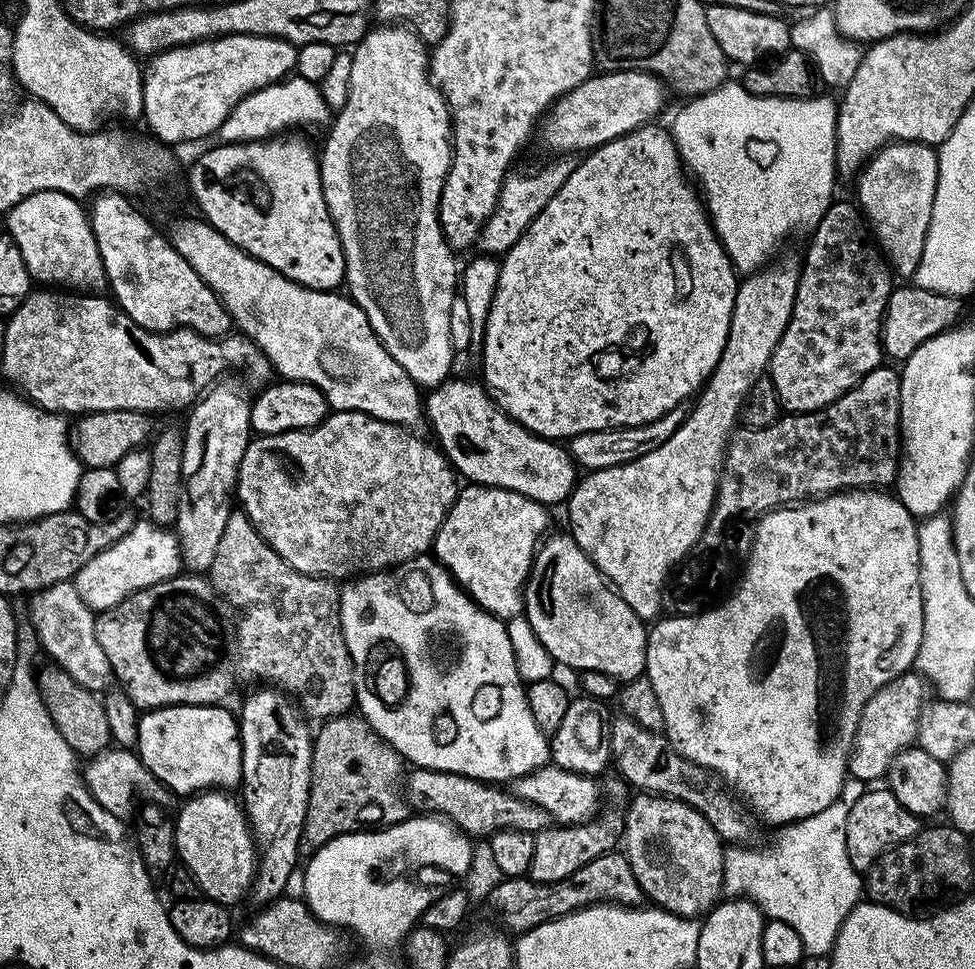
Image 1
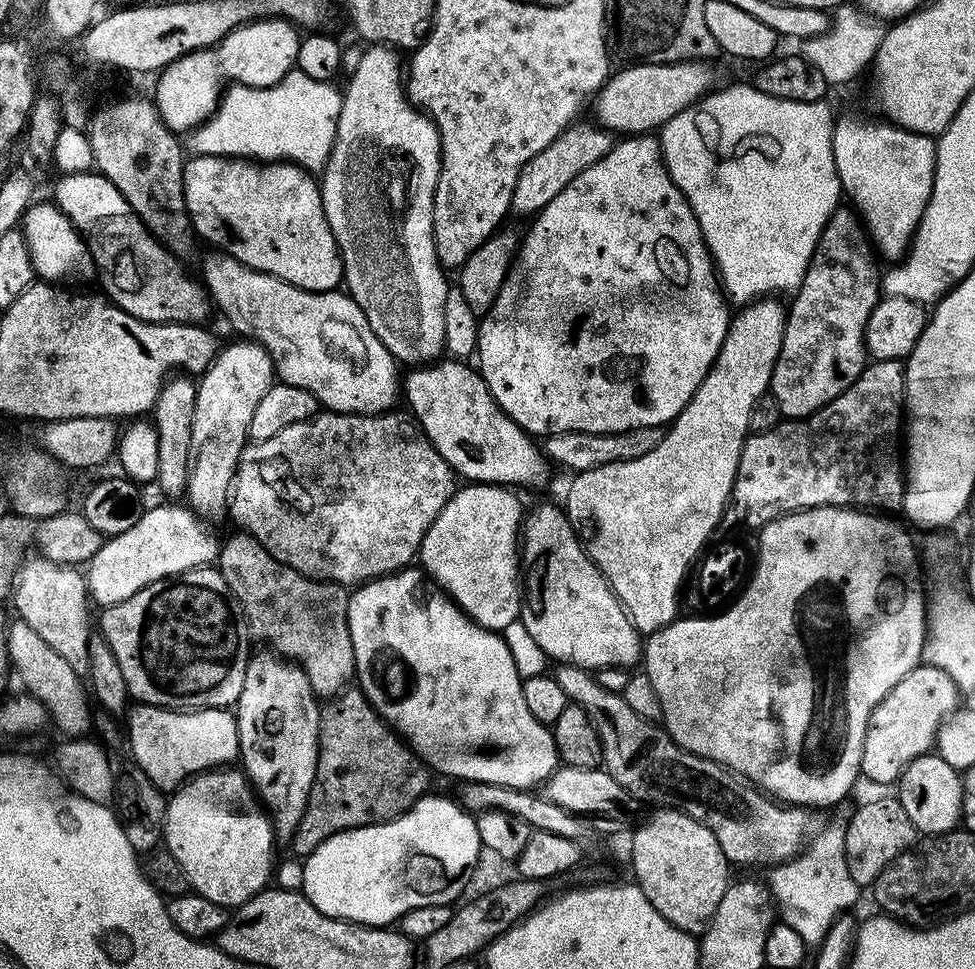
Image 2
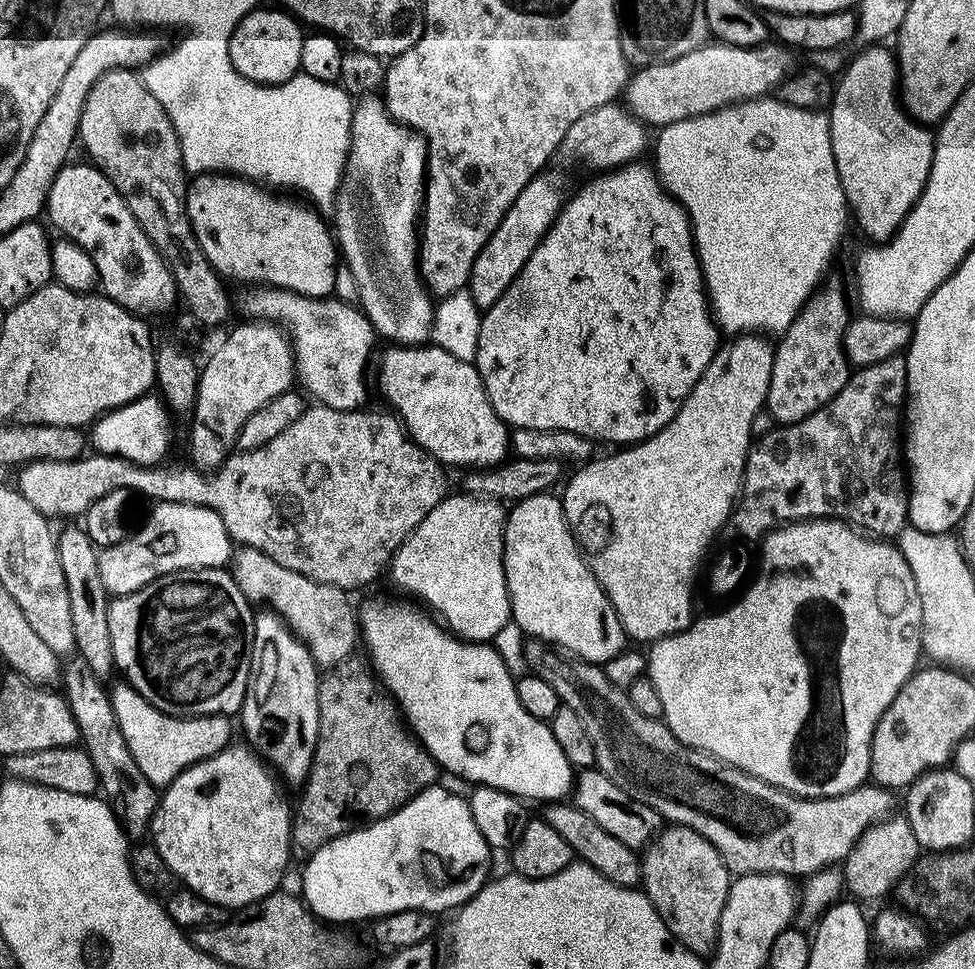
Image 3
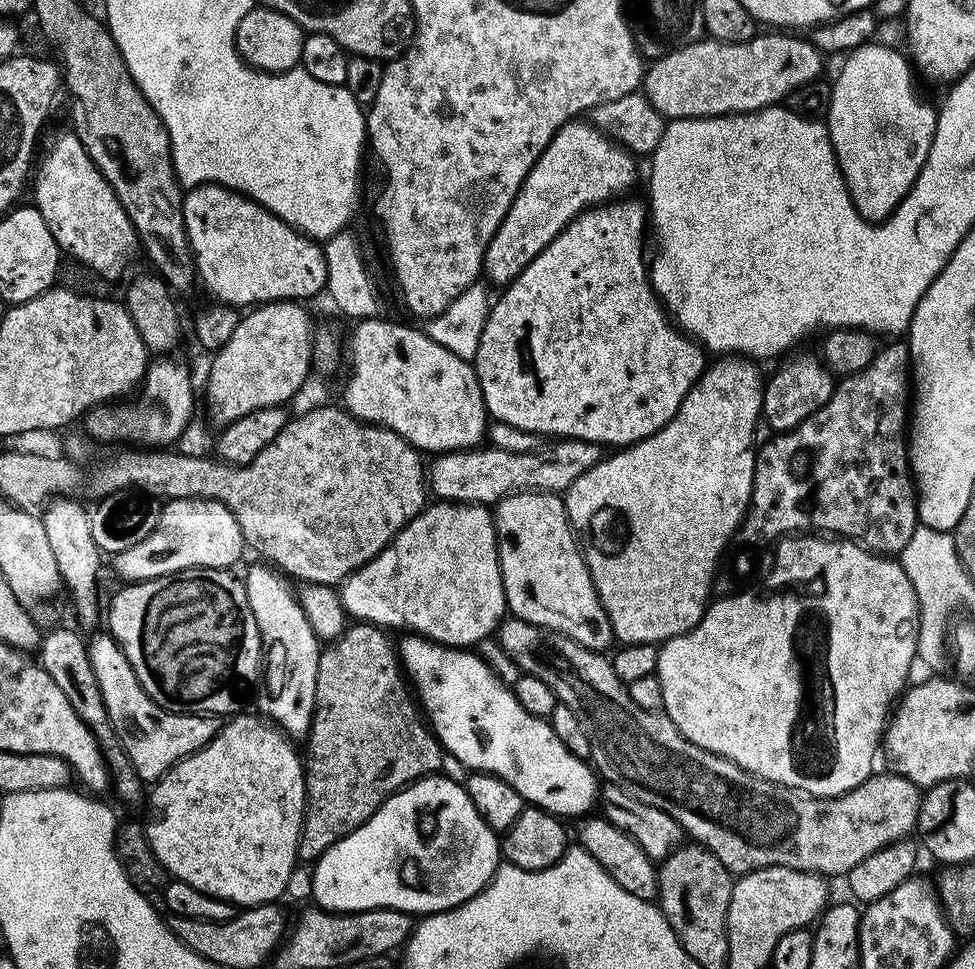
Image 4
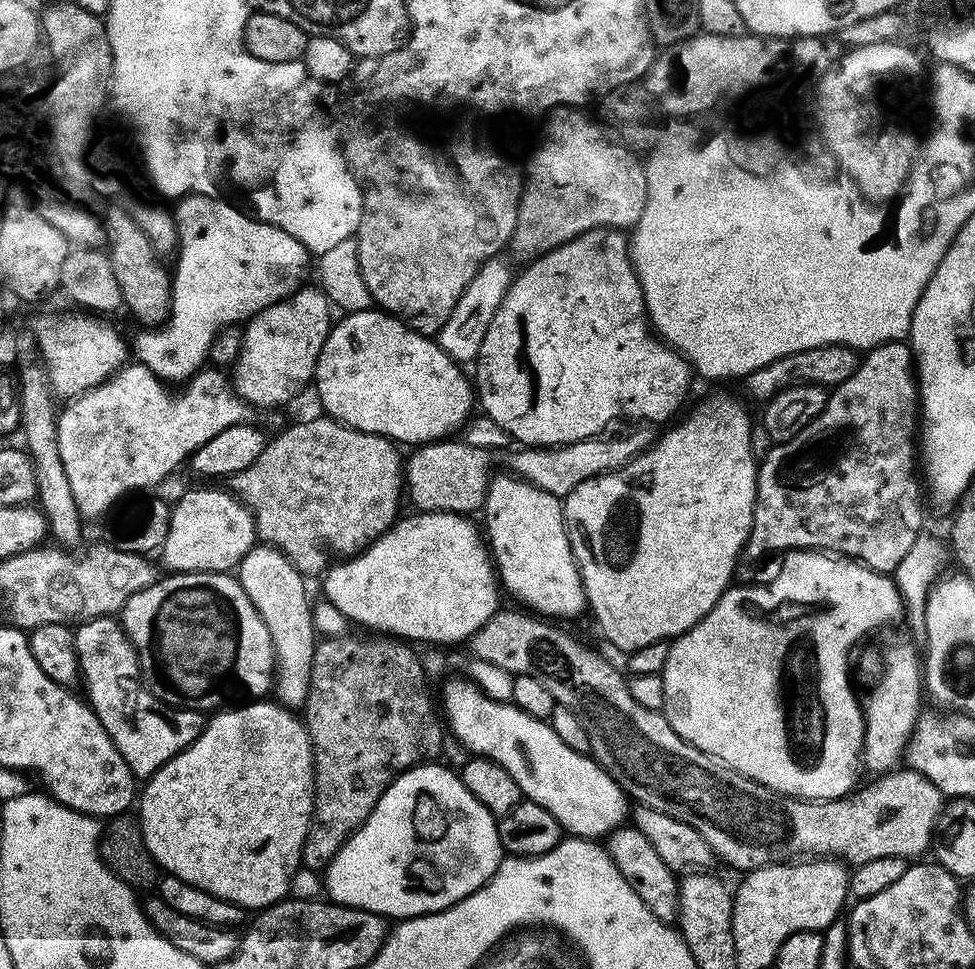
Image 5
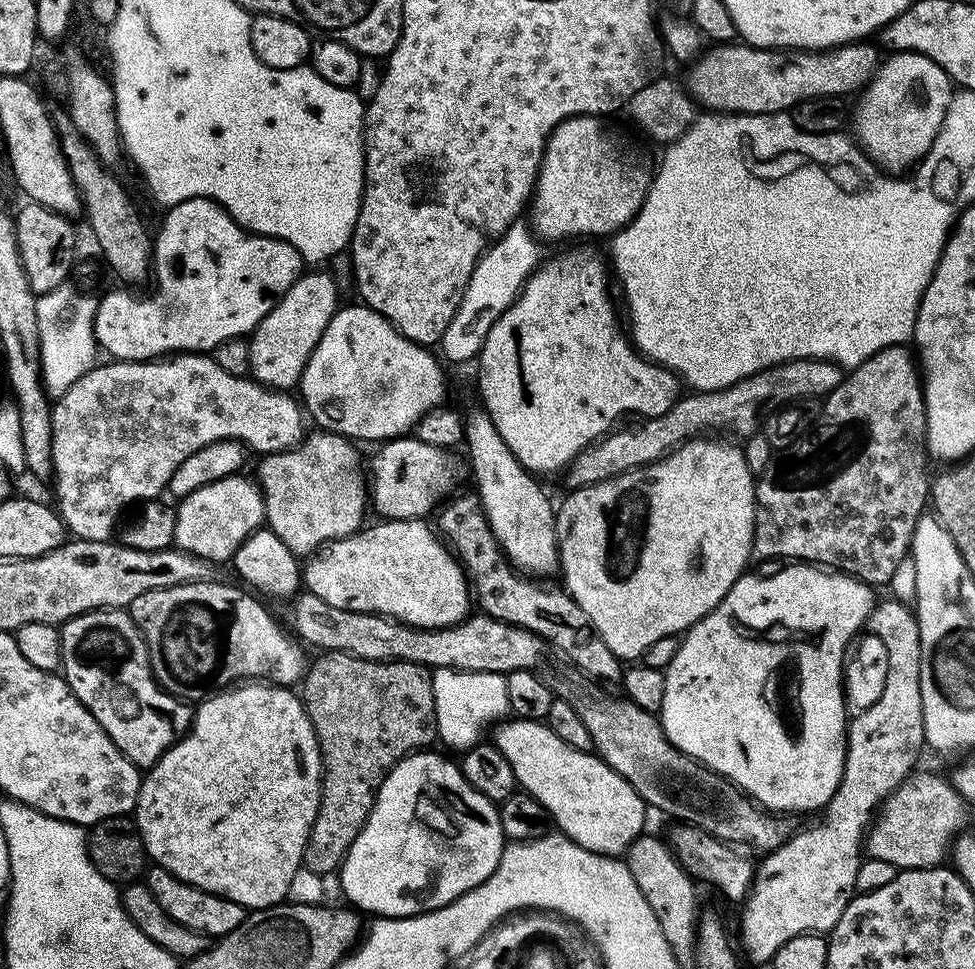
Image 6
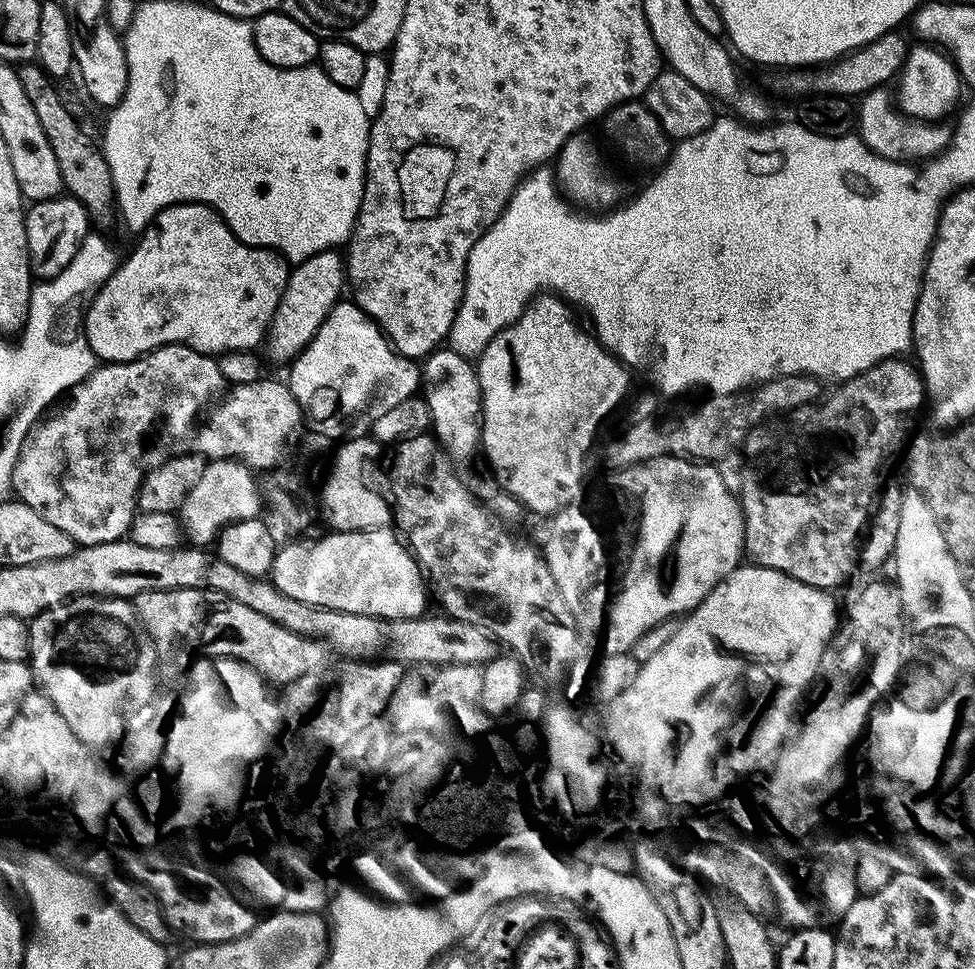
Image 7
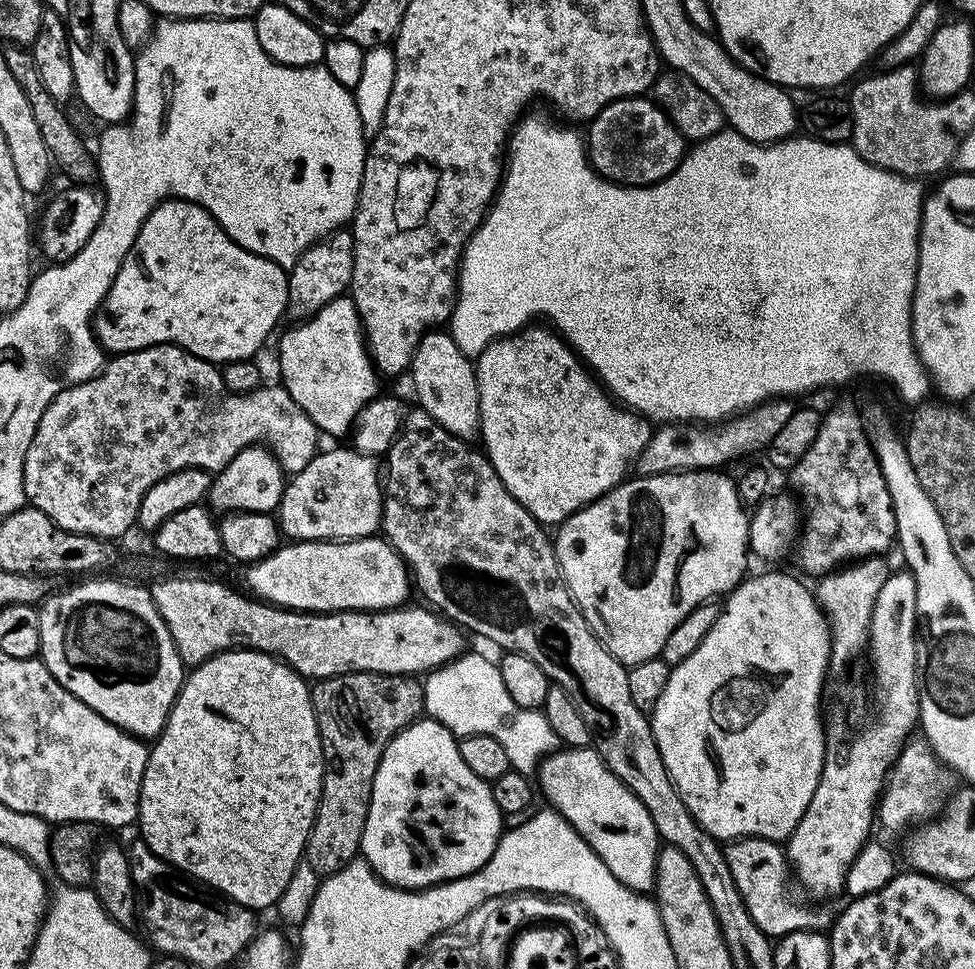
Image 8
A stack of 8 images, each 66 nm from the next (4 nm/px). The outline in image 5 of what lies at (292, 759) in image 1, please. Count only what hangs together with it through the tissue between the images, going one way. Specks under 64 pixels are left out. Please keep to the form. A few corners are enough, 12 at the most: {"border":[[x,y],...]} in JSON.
{"border":[[257,546],[238,579],[276,651],[275,699],[308,702],[318,633],[305,577]]}

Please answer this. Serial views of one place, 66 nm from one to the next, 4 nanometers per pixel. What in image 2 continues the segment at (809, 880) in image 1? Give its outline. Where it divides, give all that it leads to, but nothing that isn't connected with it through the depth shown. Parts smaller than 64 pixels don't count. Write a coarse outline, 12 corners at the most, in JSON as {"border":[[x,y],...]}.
{"border":[[843,827],[813,835],[766,879],[779,919],[809,946],[852,910]]}

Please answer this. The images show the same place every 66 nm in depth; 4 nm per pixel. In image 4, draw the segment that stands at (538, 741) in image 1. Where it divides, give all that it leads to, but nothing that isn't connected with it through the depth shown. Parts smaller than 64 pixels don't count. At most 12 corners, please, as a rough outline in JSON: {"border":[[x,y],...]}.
{"border":[[405,635],[445,753],[557,818],[598,776],[480,654]]}

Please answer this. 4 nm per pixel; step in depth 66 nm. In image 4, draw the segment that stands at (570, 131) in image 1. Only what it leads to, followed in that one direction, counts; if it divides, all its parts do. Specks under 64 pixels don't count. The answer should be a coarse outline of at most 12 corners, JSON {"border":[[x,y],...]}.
{"border":[[701,38],[647,65],[669,121],[756,112],[819,81],[811,39]]}

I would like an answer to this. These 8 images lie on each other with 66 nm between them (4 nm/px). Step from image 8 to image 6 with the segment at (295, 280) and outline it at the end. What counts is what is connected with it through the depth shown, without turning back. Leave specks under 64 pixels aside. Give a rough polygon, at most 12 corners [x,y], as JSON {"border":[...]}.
{"border":[[301,274],[250,333],[248,370],[299,385],[338,311],[335,278]]}

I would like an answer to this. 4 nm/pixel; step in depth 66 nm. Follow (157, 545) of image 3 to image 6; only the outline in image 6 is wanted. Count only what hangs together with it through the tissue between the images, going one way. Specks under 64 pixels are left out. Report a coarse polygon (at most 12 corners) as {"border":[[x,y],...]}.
{"border":[[244,474],[195,488],[176,508],[174,544],[228,562],[264,523]]}

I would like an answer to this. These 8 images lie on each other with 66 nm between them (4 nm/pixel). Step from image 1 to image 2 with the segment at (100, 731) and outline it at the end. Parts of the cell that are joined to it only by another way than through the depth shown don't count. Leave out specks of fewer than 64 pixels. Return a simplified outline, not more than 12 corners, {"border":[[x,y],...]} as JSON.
{"border":[[16,618],[8,662],[68,738],[94,728],[74,667]]}

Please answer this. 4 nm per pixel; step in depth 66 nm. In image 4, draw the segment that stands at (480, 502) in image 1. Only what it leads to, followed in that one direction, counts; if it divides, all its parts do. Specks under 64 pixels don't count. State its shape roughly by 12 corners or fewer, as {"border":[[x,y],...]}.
{"border":[[432,502],[345,613],[471,649],[506,616],[496,521]]}

